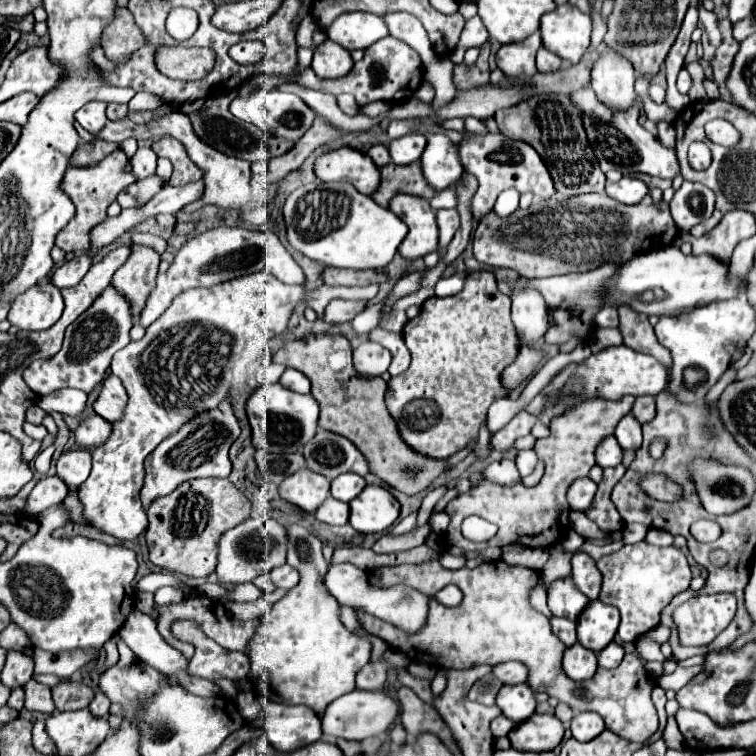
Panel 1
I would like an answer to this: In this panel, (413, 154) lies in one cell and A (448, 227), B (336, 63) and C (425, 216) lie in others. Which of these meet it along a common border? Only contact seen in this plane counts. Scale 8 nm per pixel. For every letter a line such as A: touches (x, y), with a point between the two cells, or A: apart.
A: apart
B: apart
C: apart

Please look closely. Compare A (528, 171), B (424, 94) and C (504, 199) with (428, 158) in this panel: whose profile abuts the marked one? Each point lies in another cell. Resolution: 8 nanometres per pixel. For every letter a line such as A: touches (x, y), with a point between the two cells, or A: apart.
A: touches (459, 159)
B: apart
C: apart

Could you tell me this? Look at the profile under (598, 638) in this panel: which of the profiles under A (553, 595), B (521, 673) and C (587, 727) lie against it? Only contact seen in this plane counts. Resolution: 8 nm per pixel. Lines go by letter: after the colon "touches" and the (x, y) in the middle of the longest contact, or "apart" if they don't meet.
A: touches (582, 611)
B: apart
C: apart

